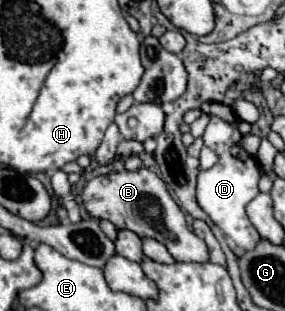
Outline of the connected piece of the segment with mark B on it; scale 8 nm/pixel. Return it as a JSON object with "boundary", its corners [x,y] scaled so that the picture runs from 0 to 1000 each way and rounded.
{"boundary":[[[526,543],[407,550],[316,576],[288,614],[288,646],[309,685],[337,704],[379,704],[421,736],[456,736],[491,762],[540,762],[575,781],[618,839],[730,839],[730,801],[681,743],[660,736],[653,698],[625,653],[596,633],[575,582]]]}

